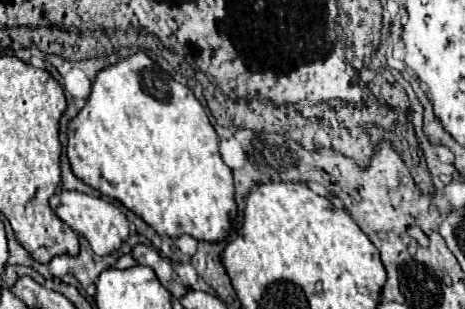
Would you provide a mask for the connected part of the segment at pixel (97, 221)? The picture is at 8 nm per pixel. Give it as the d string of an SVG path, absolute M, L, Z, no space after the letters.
M61 189L59 193L53 195L51 207L73 231L81 233L89 241L91 249L97 255L115 253L121 247L121 243L129 237L129 219L115 205L111 205L109 201L105 201L101 197L91 197L91 195L85 195L79 191Z

